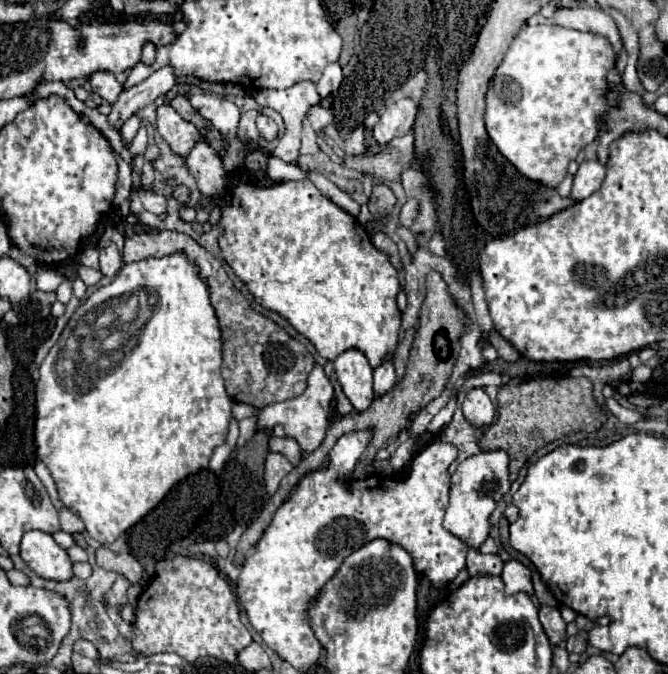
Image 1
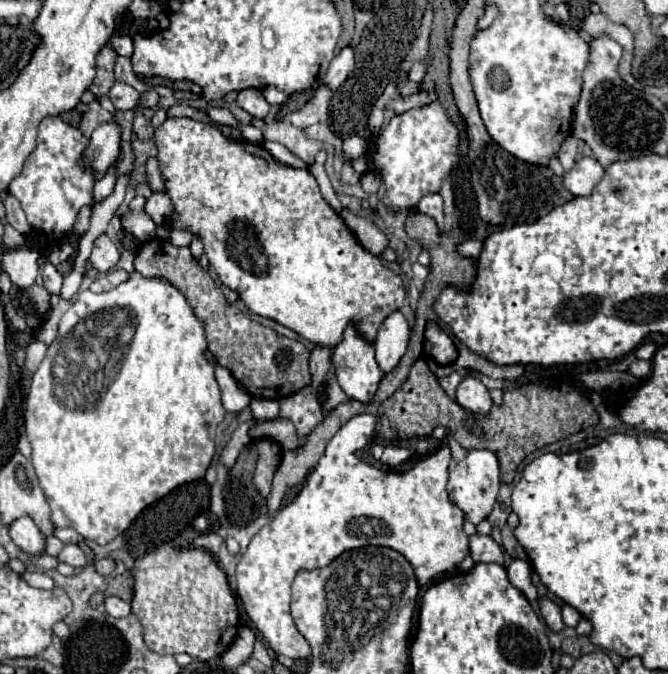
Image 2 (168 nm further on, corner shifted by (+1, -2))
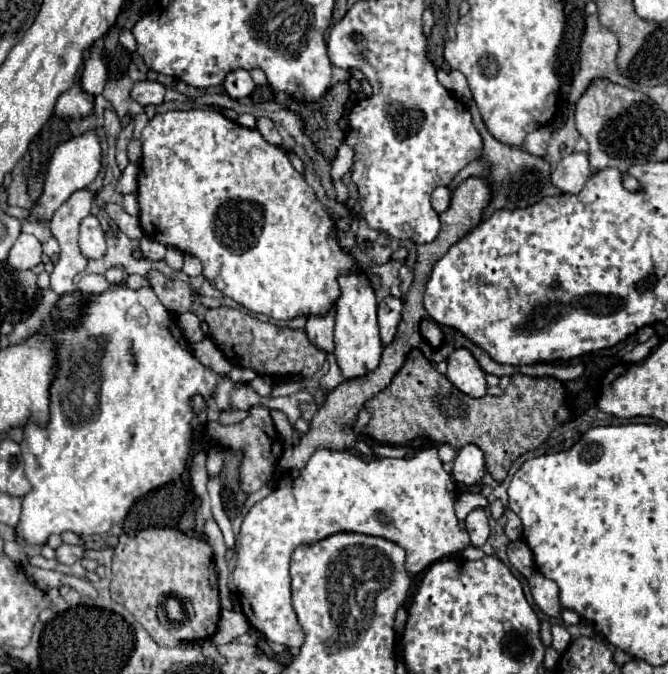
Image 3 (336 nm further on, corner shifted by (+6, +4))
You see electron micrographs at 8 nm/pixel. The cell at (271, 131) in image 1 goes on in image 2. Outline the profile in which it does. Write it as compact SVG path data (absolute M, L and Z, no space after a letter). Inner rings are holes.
M241 90L237 96L237 104L257 120L265 120L269 112L269 104L261 96L261 90Z

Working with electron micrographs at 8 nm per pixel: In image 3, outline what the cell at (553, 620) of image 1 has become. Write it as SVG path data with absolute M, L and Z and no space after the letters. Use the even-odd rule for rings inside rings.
M534 572L532 578L528 580L528 584L530 584L530 592L532 592L532 598L538 604L538 608L550 618L560 616L562 608L560 608L560 600L558 600L558 586L556 586L556 582L548 580L540 572Z

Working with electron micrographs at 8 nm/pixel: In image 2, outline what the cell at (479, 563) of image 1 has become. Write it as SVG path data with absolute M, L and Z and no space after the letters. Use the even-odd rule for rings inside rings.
M481 534L471 536L469 550L471 550L471 558L475 564L479 562L503 564L503 550L493 542L491 536L481 536Z

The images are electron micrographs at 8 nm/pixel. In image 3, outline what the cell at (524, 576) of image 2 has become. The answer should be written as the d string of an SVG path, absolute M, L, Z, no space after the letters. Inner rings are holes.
M524 540L510 542L508 548L506 548L506 552L508 552L508 560L510 560L510 564L512 564L512 566L522 574L522 576L530 578L530 576L534 574L536 566L534 566L532 550L528 548L528 544L526 544Z

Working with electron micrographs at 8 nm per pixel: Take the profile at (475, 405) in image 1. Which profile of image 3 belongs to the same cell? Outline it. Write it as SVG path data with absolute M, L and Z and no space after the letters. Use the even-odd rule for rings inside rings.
M458 348L448 356L448 380L464 394L480 398L486 394L486 374L470 350Z

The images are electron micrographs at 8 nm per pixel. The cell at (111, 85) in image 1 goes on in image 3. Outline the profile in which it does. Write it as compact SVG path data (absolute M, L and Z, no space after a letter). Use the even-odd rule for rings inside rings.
M136 82L132 90L132 98L142 106L160 104L164 100L164 94L166 94L166 88L160 82Z

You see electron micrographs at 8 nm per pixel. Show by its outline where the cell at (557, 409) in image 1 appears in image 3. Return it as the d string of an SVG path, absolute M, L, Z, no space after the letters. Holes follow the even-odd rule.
M414 348L400 372L392 378L386 390L378 392L372 400L364 404L364 408L370 412L370 422L366 426L366 432L382 442L382 444L406 444L418 436L430 438L438 444L450 444L454 450L460 450L464 444L476 444L484 458L486 468L494 476L494 480L502 482L508 474L508 468L512 462L522 456L524 452L540 448L540 444L550 436L550 432L570 420L570 410L566 408L566 396L562 382L556 378L530 378L524 374L512 376L512 384L506 388L502 396L482 396L482 398L470 398L462 394L444 374L436 370L434 364L430 364L418 348Z

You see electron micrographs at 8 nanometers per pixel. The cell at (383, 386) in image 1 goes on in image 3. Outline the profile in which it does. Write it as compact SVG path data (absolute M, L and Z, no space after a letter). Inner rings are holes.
M386 296L378 304L378 326L380 326L380 338L384 344L392 342L400 320L402 320L402 300L394 296Z

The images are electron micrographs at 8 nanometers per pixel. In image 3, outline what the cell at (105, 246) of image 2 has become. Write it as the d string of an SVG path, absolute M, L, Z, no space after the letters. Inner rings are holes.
M90 214L80 222L78 244L80 244L80 252L86 258L102 258L104 256L106 242L104 242L104 232L102 232L96 216Z

